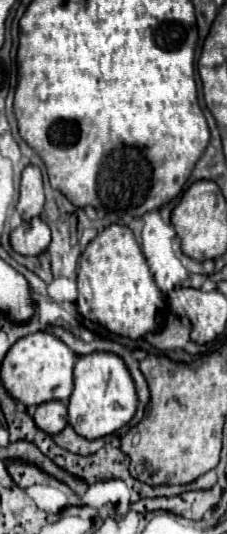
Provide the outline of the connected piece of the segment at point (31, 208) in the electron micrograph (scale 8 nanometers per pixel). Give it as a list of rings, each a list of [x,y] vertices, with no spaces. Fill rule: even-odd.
[[[28,165],[22,173],[20,181],[20,201],[16,211],[22,215],[24,221],[38,217],[44,207],[44,187],[42,187],[42,173],[36,165]]]

